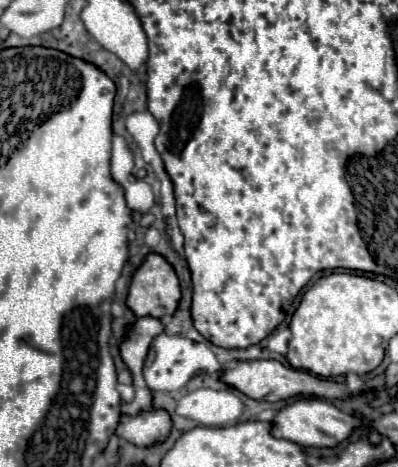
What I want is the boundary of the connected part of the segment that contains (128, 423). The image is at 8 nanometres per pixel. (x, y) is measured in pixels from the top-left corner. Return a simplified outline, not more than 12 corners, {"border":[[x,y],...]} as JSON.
{"border":[[162,409],[122,415],[118,437],[150,447],[172,429]]}

